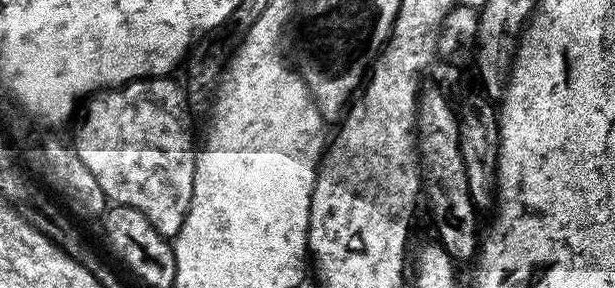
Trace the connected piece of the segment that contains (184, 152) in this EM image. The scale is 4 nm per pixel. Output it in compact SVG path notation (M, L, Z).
M149 77L146 81L130 81L119 89L109 89L86 102L87 114L79 125L79 138L73 146L82 162L93 171L108 202L137 207L153 227L168 239L181 231L185 215L193 199L196 150L191 150L191 115L187 91L171 77Z

